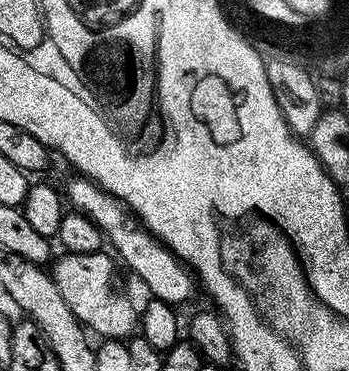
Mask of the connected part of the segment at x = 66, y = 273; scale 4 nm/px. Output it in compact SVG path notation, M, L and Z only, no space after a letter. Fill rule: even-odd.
M61 253L61 258L57 257L51 263L50 273L54 284L58 284L58 292L62 292L62 300L70 304L70 312L74 312L81 326L93 335L101 334L99 337L104 340L124 340L137 329L138 310L137 307L132 307L132 302L126 295L116 291L116 282L112 279L116 274L112 267L113 255L107 253Z

